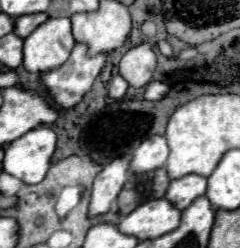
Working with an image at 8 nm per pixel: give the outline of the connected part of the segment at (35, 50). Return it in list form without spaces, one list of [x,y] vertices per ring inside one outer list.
[[[50,18],[24,40],[24,68],[32,74],[56,70],[68,60],[74,44],[70,20]]]

